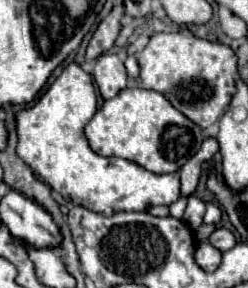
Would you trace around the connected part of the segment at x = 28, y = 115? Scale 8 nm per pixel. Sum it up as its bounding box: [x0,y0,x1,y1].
[16,62,180,214]

